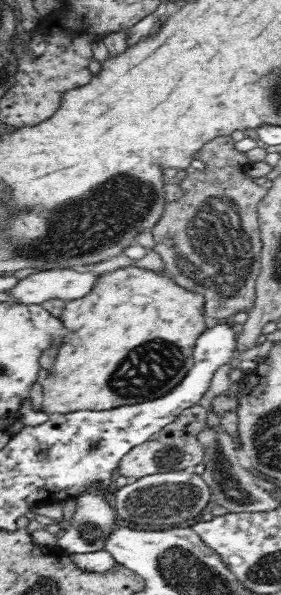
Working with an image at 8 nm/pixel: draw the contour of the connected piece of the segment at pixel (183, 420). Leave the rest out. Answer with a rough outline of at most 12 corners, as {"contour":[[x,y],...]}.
{"contour":[[187,408],[145,443],[118,472],[136,480],[191,470],[204,460],[208,411]]}

